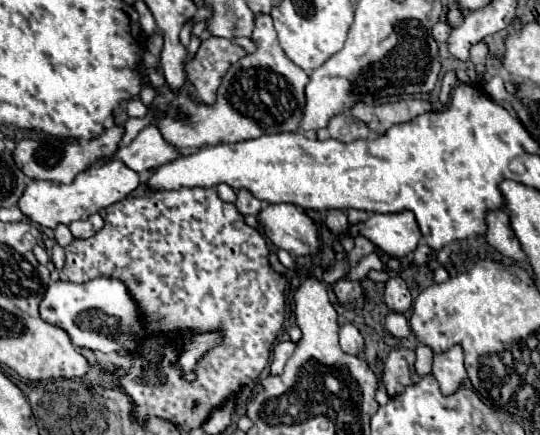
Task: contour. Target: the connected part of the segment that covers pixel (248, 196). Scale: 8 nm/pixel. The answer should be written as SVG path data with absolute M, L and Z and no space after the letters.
M237 190L237 200L235 200L235 206L239 210L239 214L257 214L263 206L261 200L257 200L249 190Z

